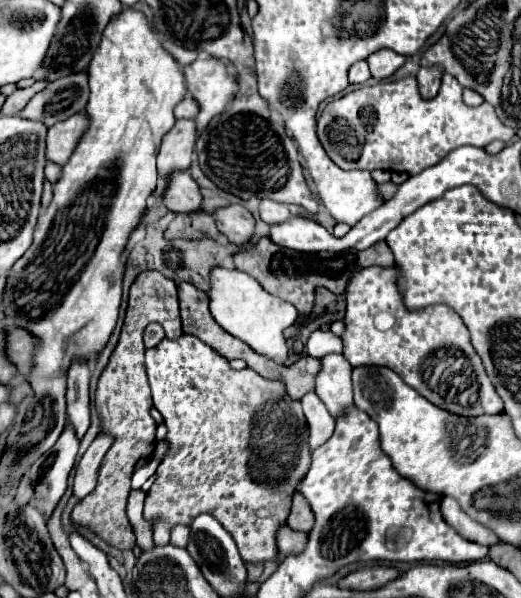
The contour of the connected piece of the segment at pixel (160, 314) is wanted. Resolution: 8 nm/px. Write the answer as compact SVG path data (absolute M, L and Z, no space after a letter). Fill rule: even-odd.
M144 271L136 277L136 281L130 287L128 309L126 309L118 345L112 351L110 361L106 369L102 371L98 379L98 389L96 389L96 411L98 411L100 429L102 429L100 433L108 433L116 439L100 465L96 489L78 501L70 515L74 525L86 525L100 539L104 539L108 545L120 551L134 549L136 545L136 535L126 517L126 501L132 489L130 487L132 473L136 471L138 465L144 465L146 461L152 459L152 453L156 447L156 421L150 415L152 395L150 395L150 385L148 385L148 377L144 371L144 343L142 343L144 327L152 321L164 327L168 339L176 339L182 335L176 283L158 271Z

